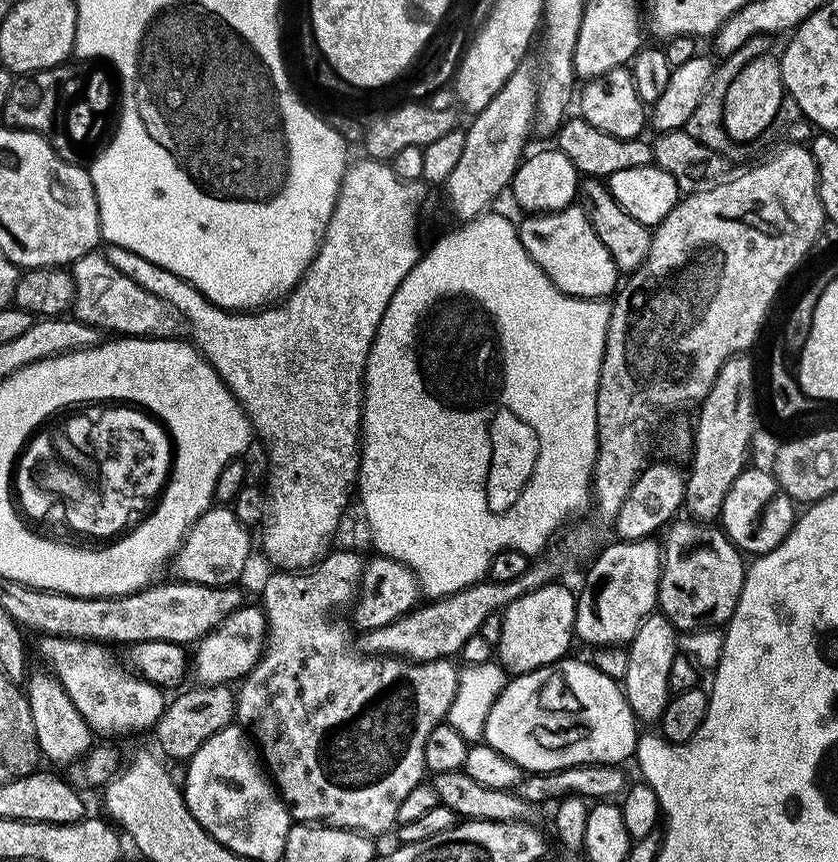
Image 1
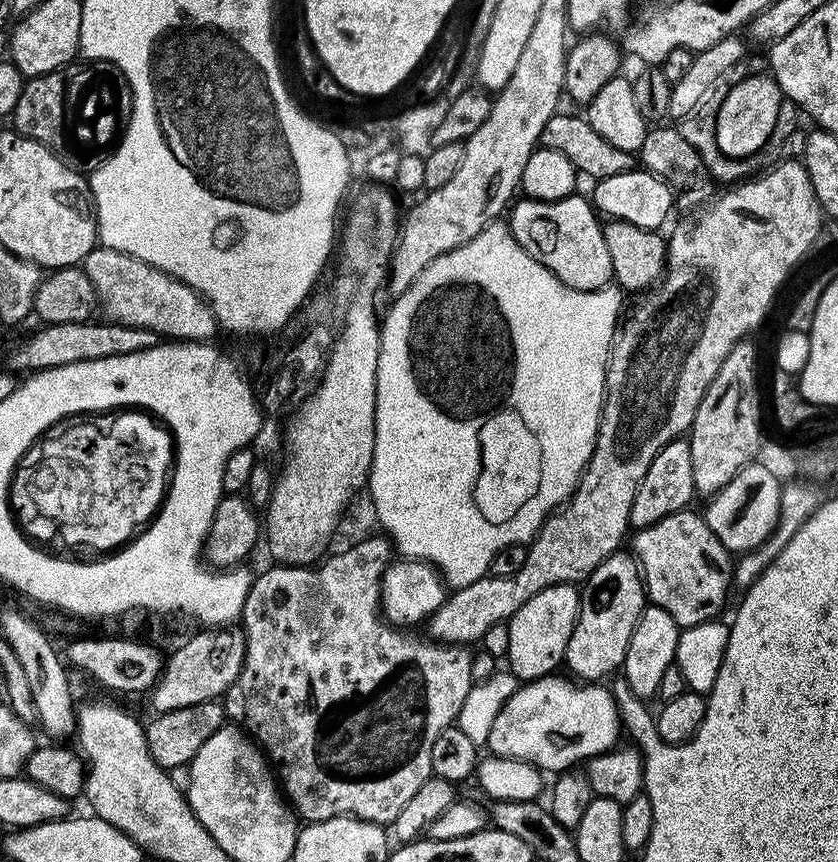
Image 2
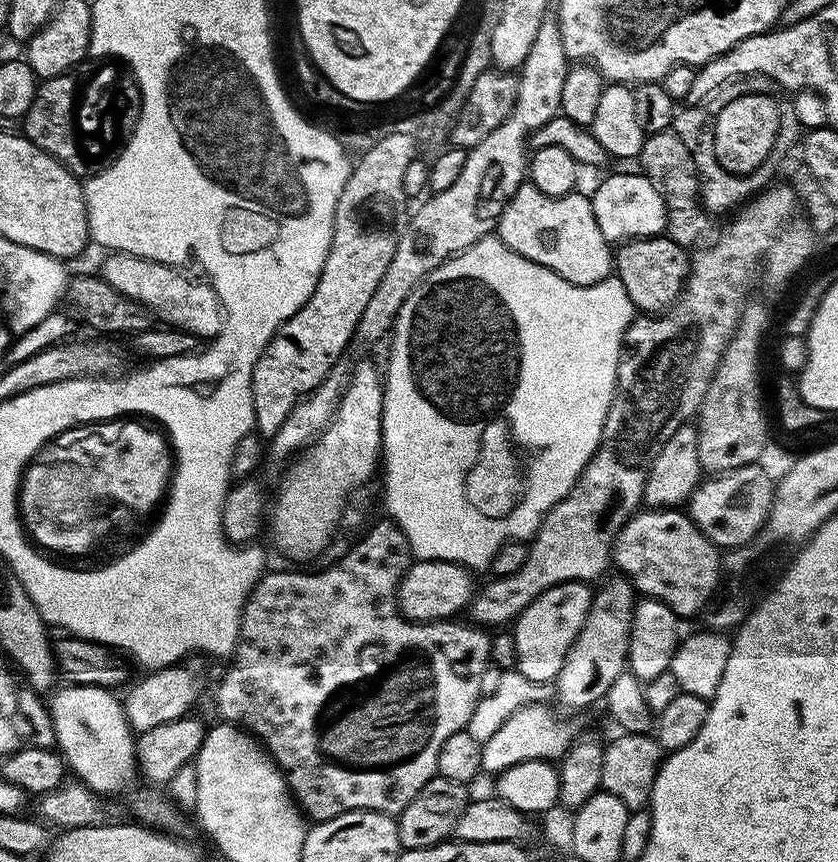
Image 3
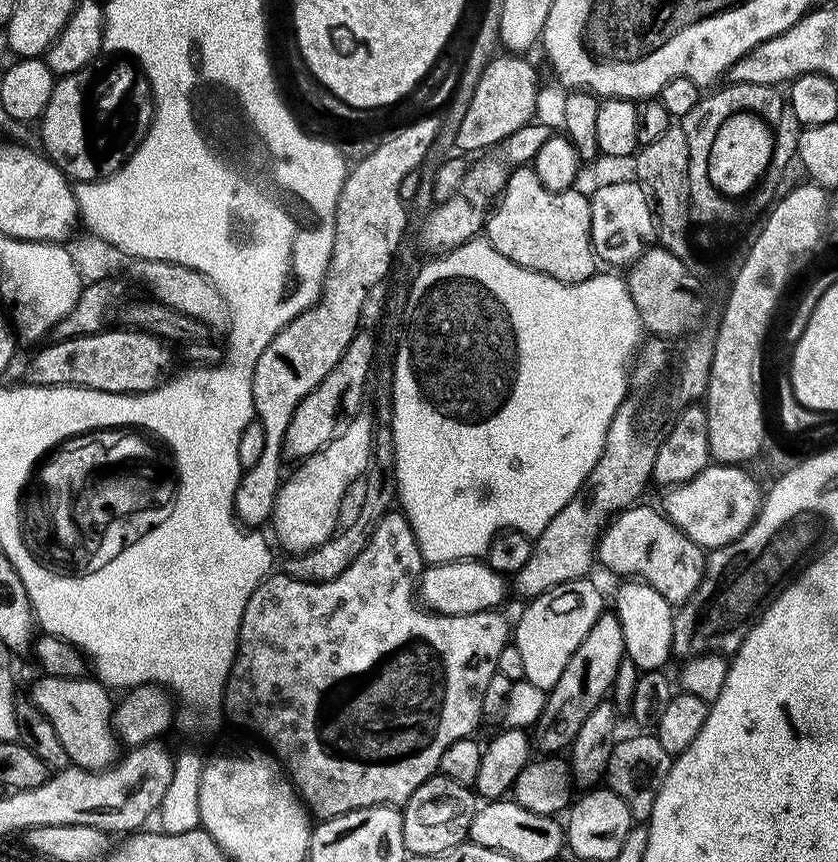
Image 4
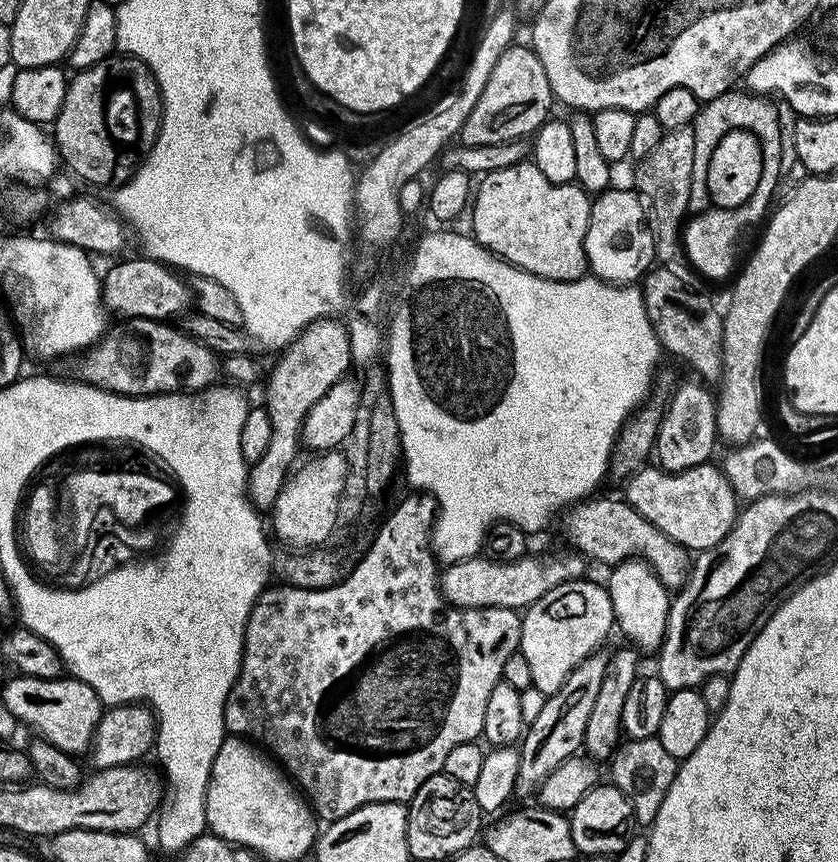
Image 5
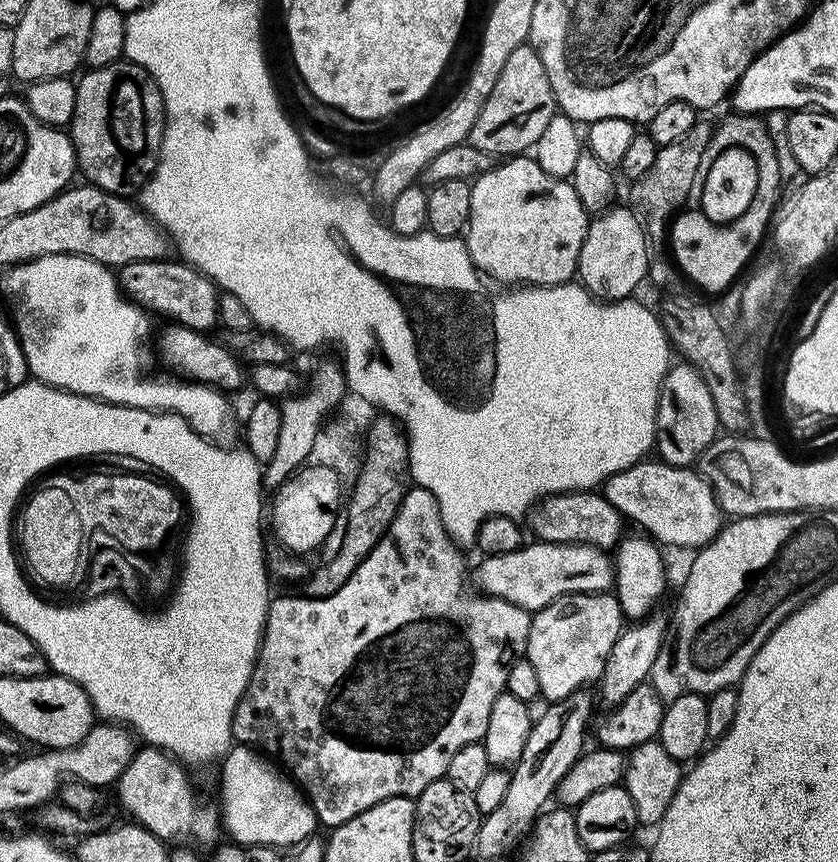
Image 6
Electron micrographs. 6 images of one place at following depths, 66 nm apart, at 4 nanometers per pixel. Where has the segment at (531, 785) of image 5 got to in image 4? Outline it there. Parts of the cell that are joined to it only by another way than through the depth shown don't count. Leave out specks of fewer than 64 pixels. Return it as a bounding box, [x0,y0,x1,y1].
[534,612,625,754]

